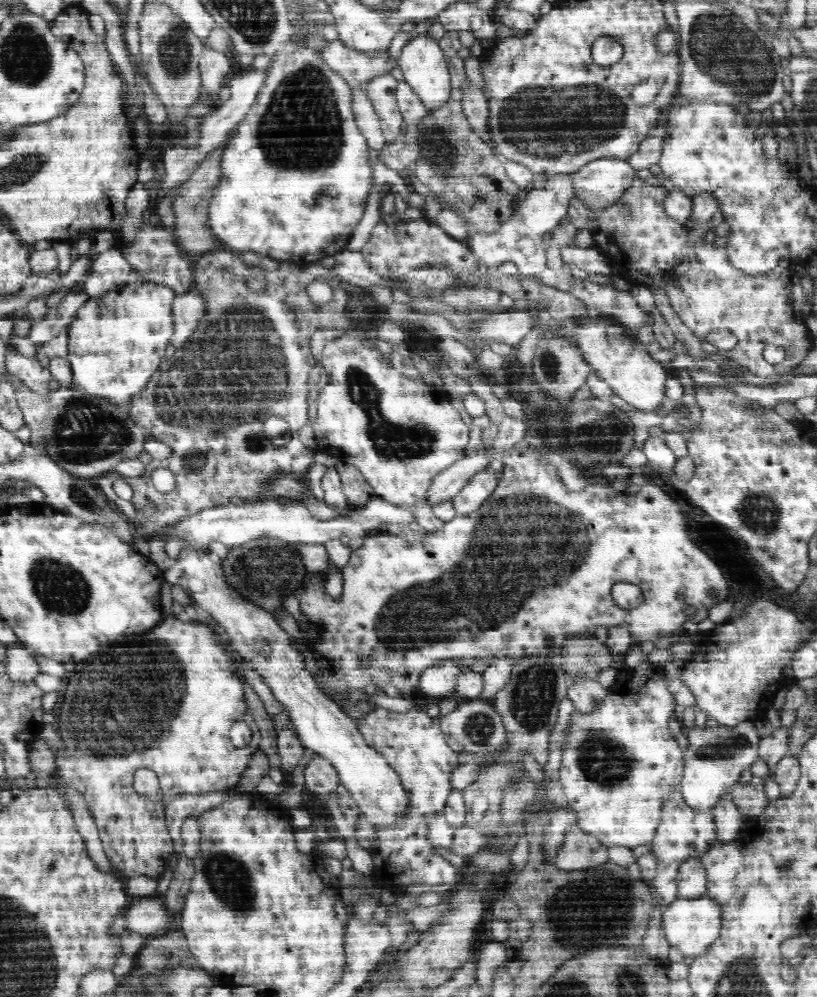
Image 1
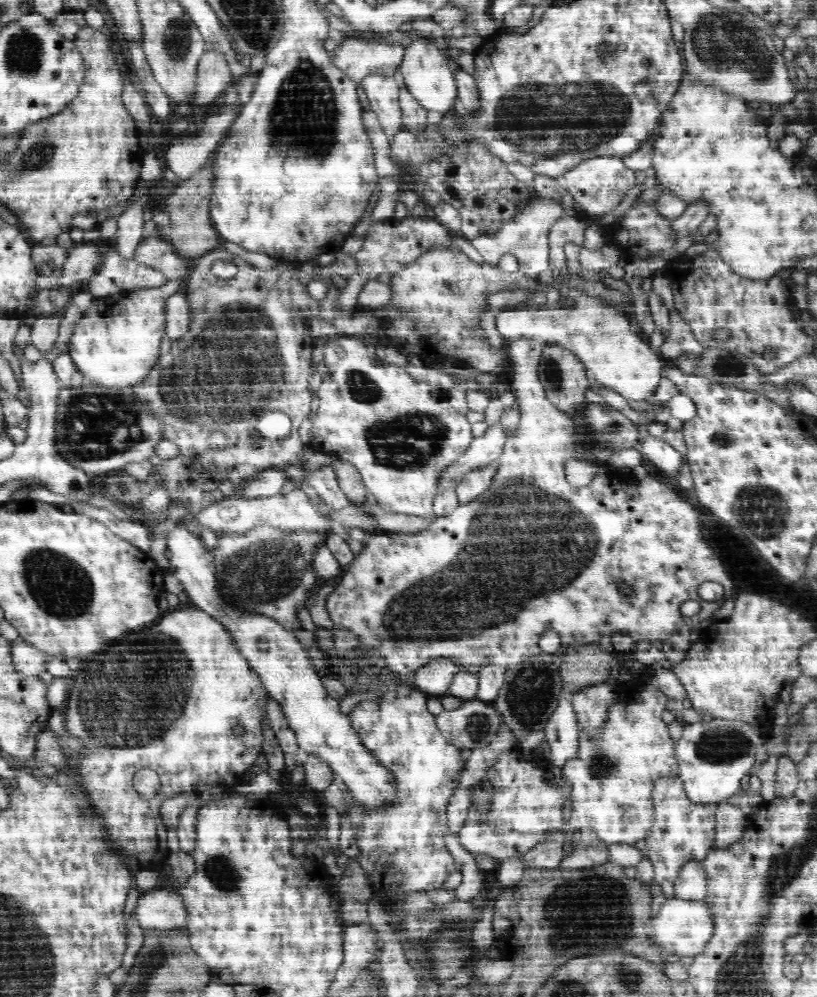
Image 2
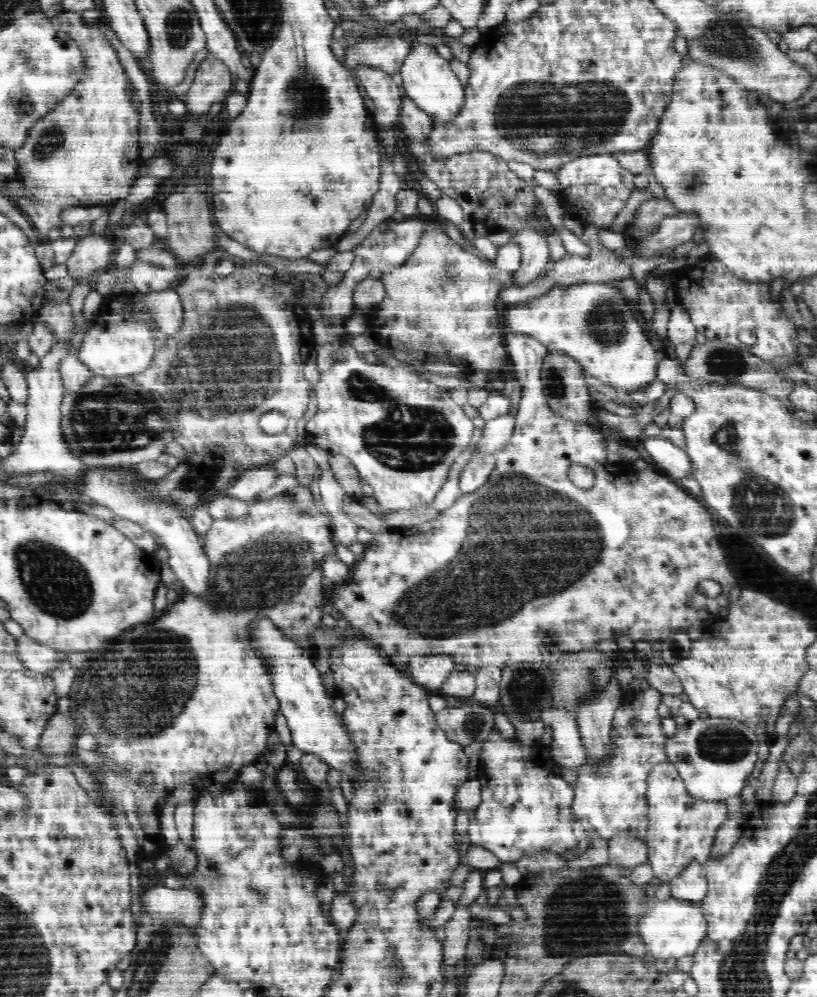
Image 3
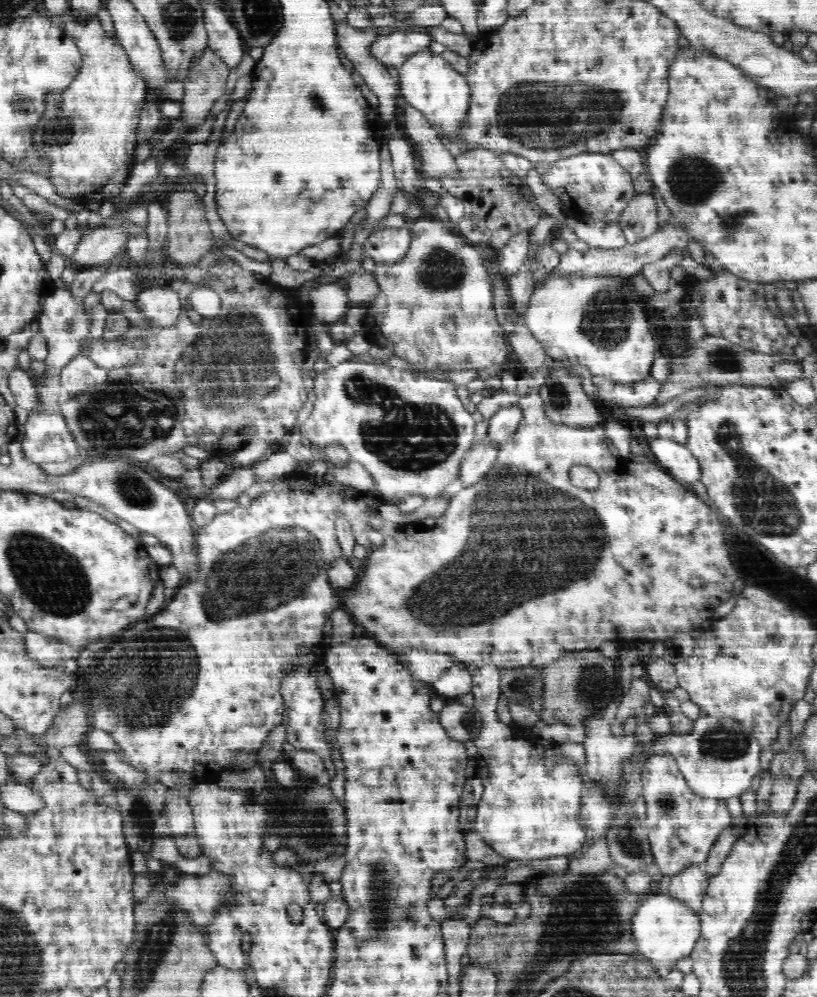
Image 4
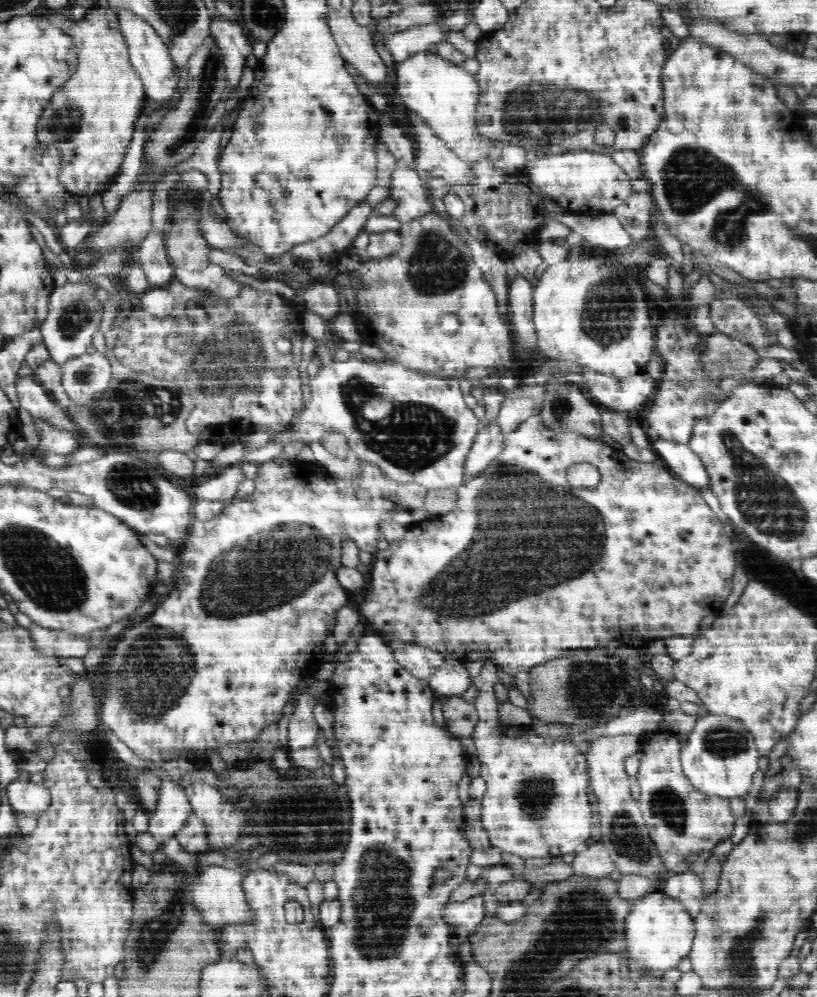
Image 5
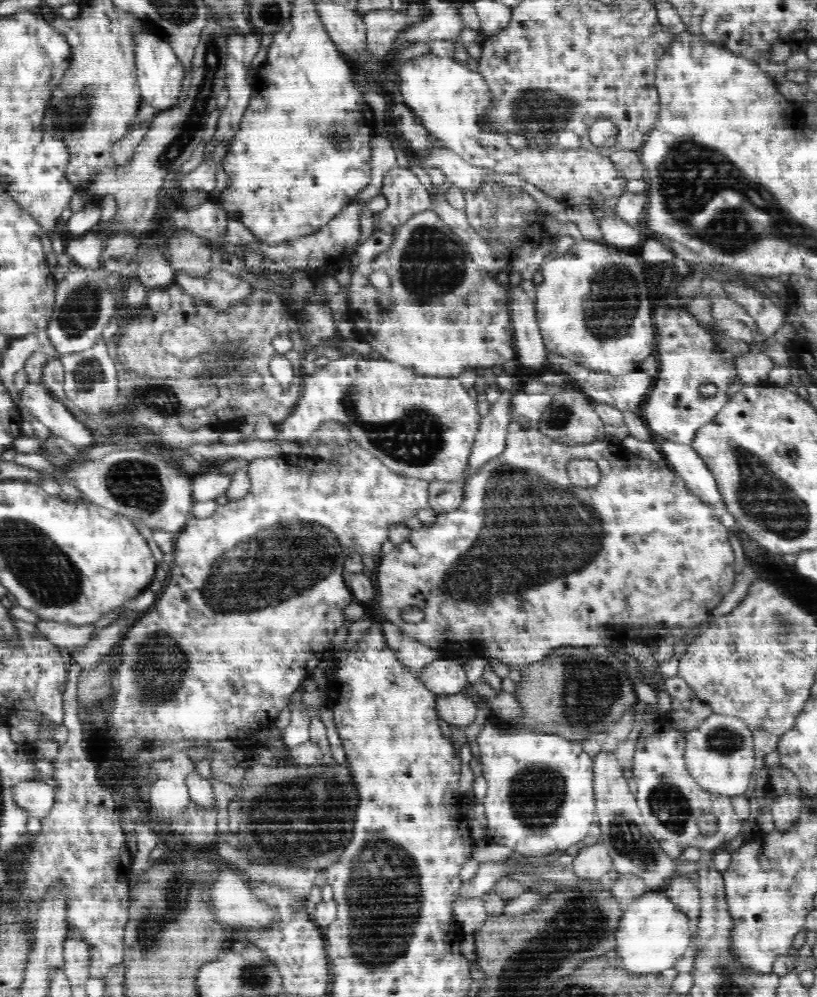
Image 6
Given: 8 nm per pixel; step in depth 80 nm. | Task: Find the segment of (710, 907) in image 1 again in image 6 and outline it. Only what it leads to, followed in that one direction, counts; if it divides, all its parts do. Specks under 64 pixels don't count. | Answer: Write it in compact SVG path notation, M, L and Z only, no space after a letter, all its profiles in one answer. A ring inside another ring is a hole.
M645 892L634 898L623 910L613 935L618 946L616 952L622 958L626 972L636 972L644 976L652 972L662 972L666 968L674 968L680 956L689 954L693 923L686 914L675 908L664 892Z

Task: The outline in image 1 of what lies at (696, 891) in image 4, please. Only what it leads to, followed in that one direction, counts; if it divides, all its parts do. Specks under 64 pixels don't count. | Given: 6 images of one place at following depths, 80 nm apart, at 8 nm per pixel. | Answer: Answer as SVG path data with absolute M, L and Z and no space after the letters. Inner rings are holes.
M701 859L685 860L679 868L678 898L695 899L707 892L707 872Z

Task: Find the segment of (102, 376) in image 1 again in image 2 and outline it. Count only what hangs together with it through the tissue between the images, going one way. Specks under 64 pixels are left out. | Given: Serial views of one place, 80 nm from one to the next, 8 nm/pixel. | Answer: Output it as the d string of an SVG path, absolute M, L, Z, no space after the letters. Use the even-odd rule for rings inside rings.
M167 280L158 288L121 290L114 294L93 298L92 305L83 312L82 318L76 324L68 350L85 382L97 384L108 390L128 390L140 384L146 378L146 374L150 374L150 370L158 362L162 338L167 336L166 324L162 320L162 298L166 298L166 294L178 293L178 288L181 291L182 286L177 280Z

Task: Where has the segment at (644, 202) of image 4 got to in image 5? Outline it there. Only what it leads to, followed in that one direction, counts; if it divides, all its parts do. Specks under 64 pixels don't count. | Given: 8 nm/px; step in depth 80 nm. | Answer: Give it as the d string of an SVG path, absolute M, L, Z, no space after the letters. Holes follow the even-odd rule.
M633 192L614 210L617 219L634 243L652 236L652 226L649 226L652 212L654 212L654 203L648 192Z

